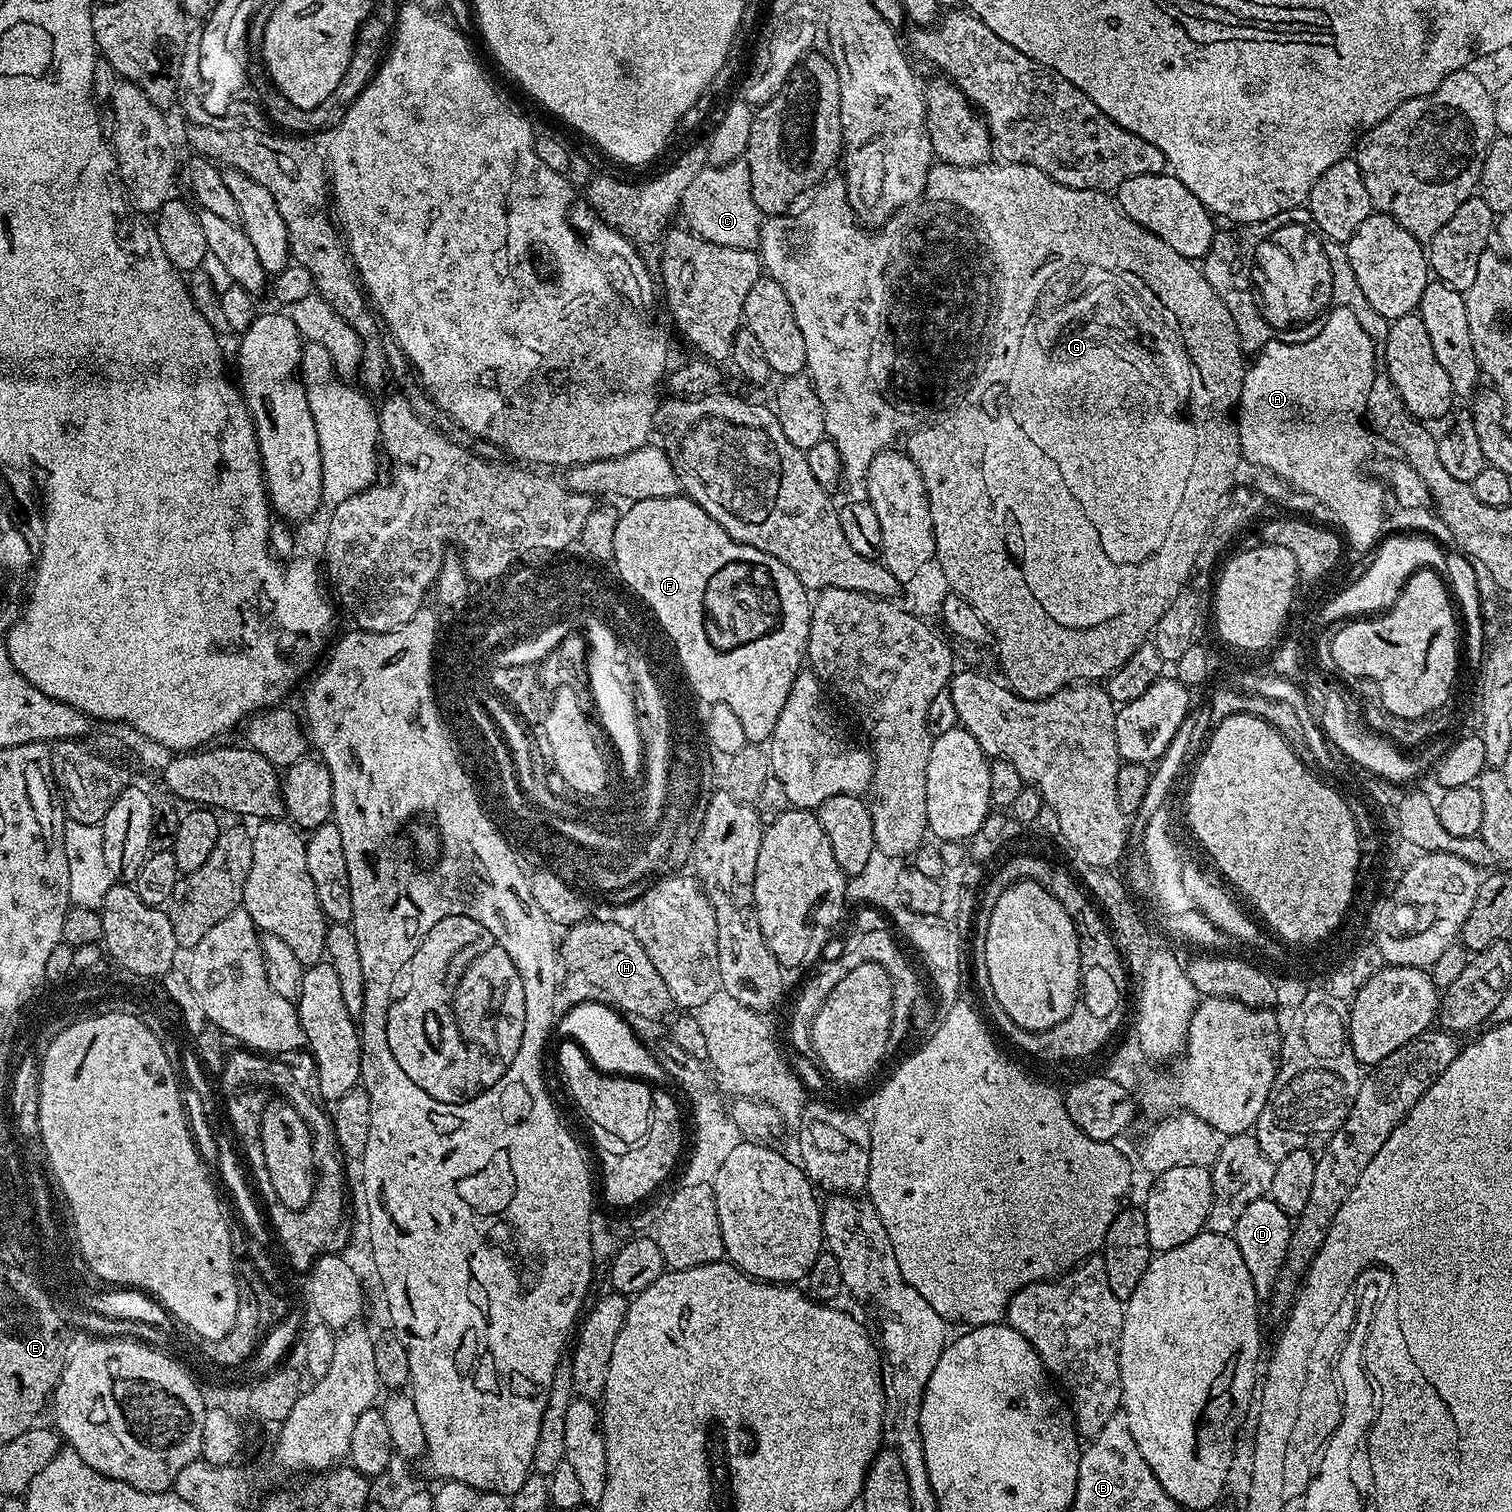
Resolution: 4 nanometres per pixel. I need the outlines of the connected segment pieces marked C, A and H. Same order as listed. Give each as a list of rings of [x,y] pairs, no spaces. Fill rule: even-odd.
[[[747,161],[715,165],[699,173],[696,182],[684,192],[681,211],[692,224],[693,233],[715,245],[730,246],[732,249],[755,249],[759,245],[762,213],[753,200]]]
[[[1333,308],[1323,317],[1314,338],[1301,344],[1272,340],[1255,353],[1253,360],[1256,361],[1245,367],[1240,406],[1236,410],[1241,457],[1247,463],[1249,460],[1257,464],[1265,473],[1279,477],[1285,485],[1292,487],[1293,484],[1298,491],[1325,504],[1344,527],[1343,535],[1346,540],[1348,535],[1353,550],[1371,553],[1382,540],[1380,530],[1386,497],[1381,481],[1375,475],[1364,473],[1364,463],[1372,452],[1373,437],[1366,417],[1370,390],[1378,375],[1378,346],[1362,330],[1358,318],[1354,318],[1354,310]]]
[[[592,919],[573,924],[565,931],[568,933],[562,936],[558,944],[558,956],[563,967],[565,964],[570,971],[585,976],[594,987],[601,988],[621,1013],[629,1017],[641,1016],[644,1020],[662,1019],[674,1008],[674,1001],[670,986],[666,986],[666,982],[662,982],[662,974],[654,970],[650,954],[642,950],[642,942],[634,938],[628,925],[623,922],[615,924],[612,920]]]

